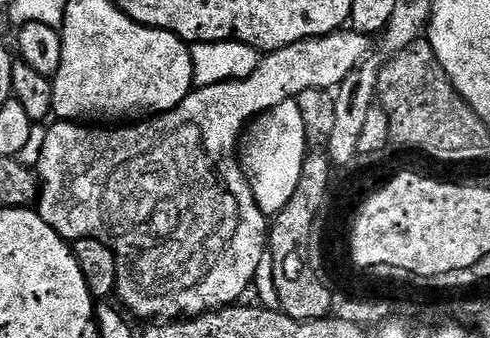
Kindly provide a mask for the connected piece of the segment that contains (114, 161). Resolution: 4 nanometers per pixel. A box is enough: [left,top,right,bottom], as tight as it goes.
[34,28,369,320]

